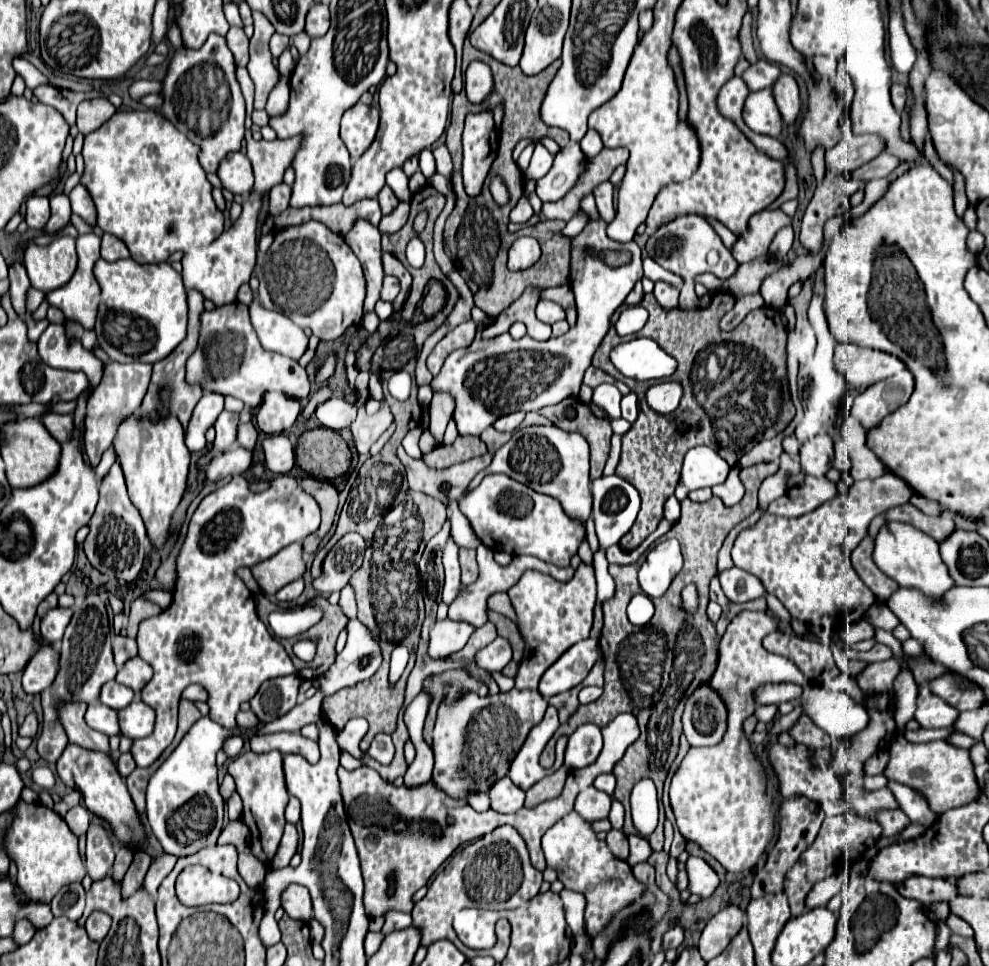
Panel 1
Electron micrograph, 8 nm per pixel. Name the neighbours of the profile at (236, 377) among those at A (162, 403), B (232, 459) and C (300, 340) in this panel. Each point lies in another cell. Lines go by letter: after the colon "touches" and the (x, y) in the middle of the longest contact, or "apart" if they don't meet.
A: touches (191, 355)
B: apart
C: touches (261, 343)

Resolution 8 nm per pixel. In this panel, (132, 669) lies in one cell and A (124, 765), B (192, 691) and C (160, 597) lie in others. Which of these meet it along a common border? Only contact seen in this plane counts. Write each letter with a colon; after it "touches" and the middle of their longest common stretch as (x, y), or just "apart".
A: apart
B: apart
C: apart

